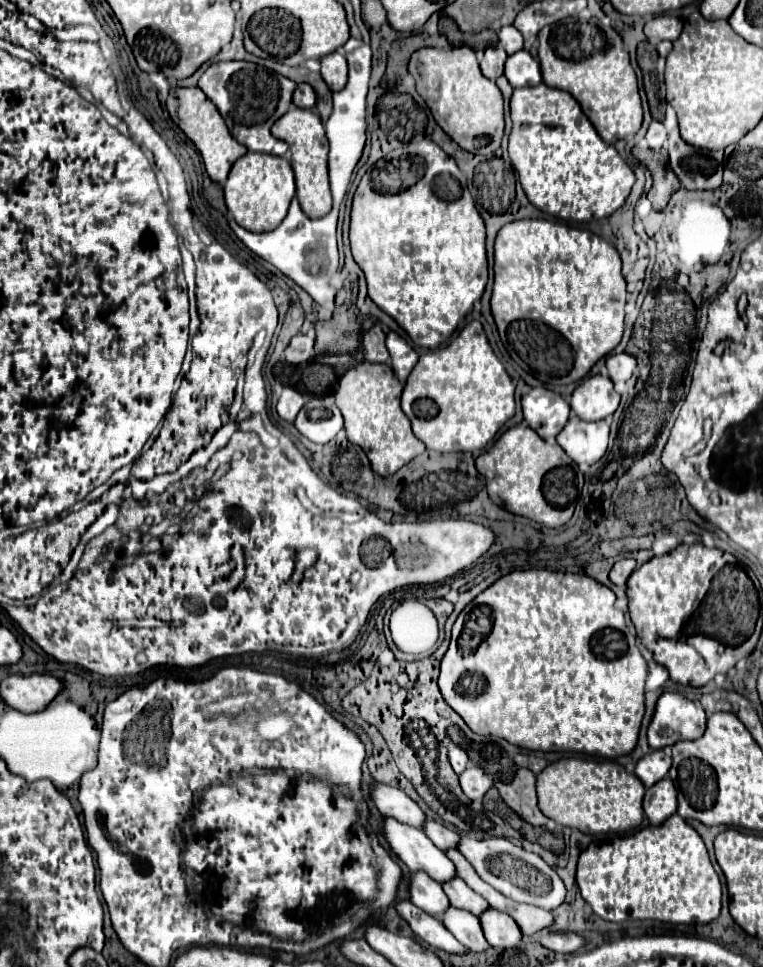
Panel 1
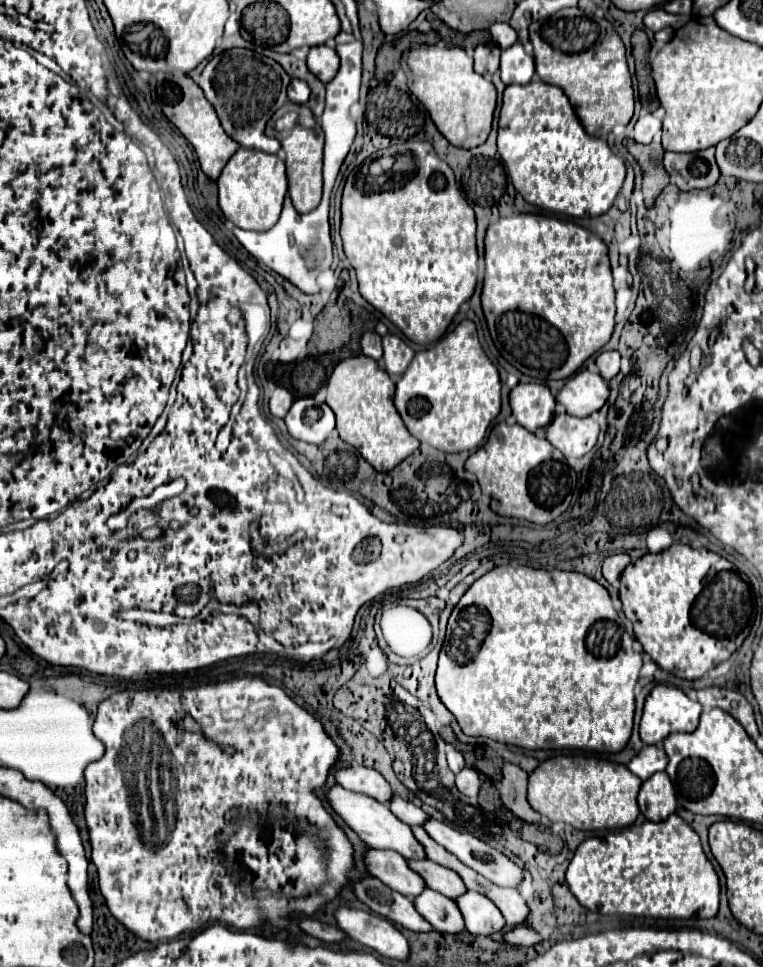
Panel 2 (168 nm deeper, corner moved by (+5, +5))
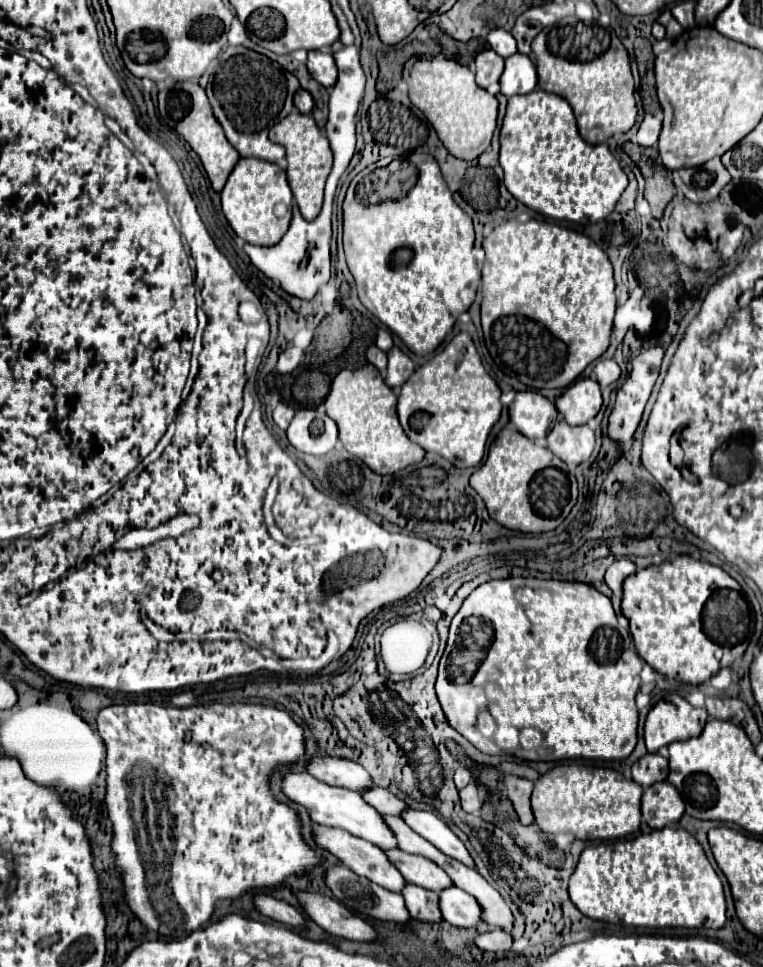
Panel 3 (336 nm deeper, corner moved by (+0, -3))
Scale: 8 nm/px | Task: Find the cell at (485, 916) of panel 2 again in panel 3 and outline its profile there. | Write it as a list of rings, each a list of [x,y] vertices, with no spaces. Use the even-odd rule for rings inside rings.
[[[450,886],[446,890],[438,892],[438,904],[442,910],[442,918],[458,928],[476,928],[480,920],[478,902],[470,898],[464,890],[458,890],[456,886]]]

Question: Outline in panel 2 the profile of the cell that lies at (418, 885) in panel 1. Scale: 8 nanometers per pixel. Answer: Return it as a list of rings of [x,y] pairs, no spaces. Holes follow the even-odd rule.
[[[369,850],[365,854],[365,864],[375,878],[407,898],[417,898],[427,888],[425,880],[409,868],[401,854],[393,850]]]

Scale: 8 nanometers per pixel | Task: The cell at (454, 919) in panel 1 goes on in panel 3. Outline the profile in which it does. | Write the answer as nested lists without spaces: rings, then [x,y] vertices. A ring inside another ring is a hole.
[[[404,884],[400,894],[404,896],[406,908],[408,908],[408,912],[410,912],[410,916],[414,920],[430,922],[430,924],[442,922],[442,914],[438,910],[438,896],[436,896],[436,892],[420,888],[420,886],[414,886],[414,884]]]

